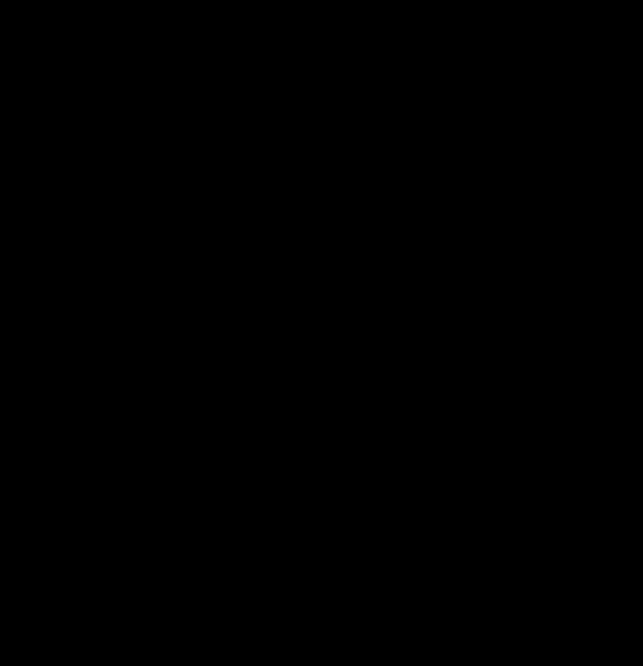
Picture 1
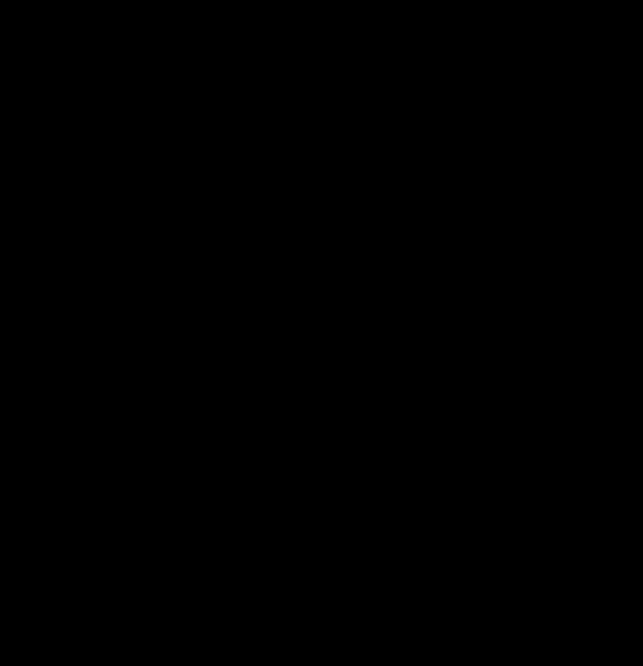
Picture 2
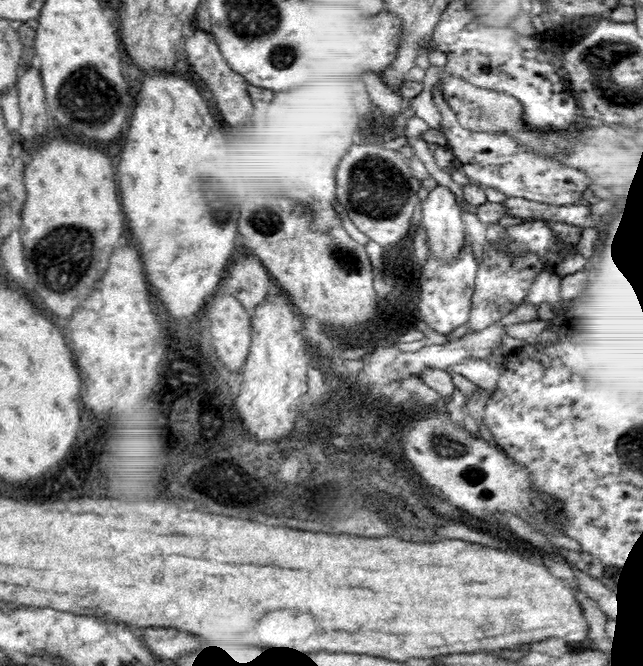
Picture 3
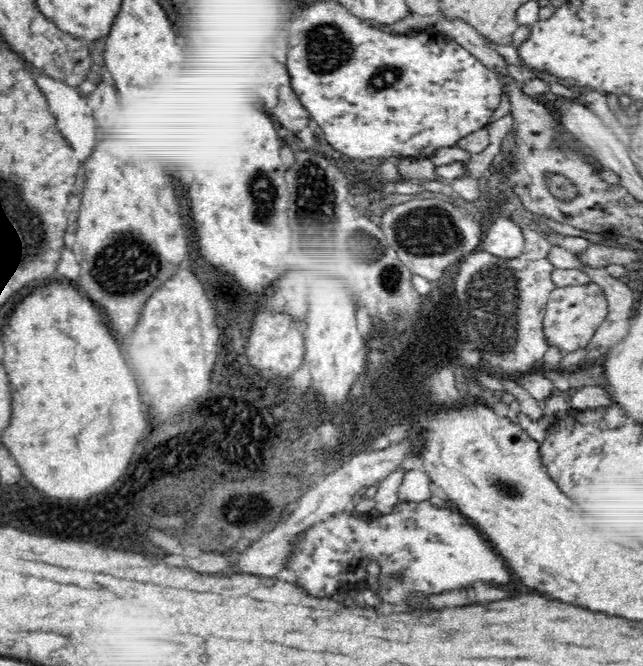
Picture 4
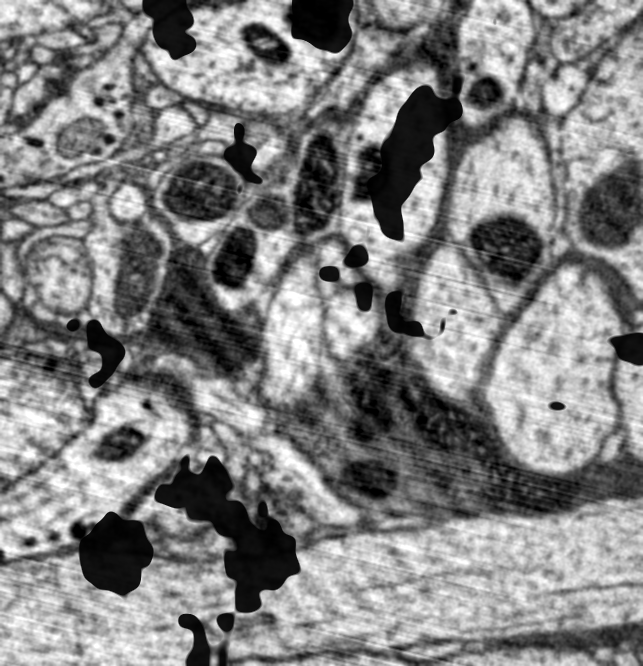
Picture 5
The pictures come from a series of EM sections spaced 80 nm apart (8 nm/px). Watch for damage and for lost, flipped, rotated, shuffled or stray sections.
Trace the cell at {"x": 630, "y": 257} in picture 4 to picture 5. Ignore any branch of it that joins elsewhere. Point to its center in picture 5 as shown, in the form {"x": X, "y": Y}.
{"x": 40, "y": 213}

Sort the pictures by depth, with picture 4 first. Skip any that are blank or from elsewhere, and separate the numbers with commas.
4, 5, 3

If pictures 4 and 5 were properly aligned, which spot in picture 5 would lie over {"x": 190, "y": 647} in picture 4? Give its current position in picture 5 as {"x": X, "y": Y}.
{"x": 429, "y": 613}

